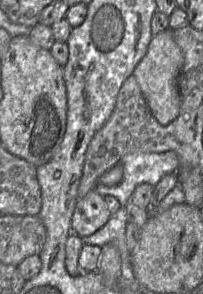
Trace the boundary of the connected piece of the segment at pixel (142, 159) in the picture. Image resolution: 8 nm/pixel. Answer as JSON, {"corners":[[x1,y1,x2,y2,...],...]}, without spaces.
{"corners":[[173,151,162,153,135,152,122,157,120,164,123,166,123,180,116,186,105,186,97,183,95,191,102,196,117,198,120,205,126,208,131,200,135,188,142,183,152,186,165,176,178,170,178,156]]}

